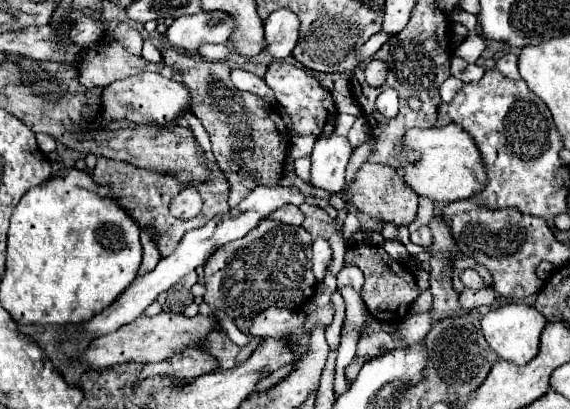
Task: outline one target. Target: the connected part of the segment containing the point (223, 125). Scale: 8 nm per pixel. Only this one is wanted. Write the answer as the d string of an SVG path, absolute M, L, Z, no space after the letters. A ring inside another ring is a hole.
M166 49L168 65L182 71L182 83L194 97L192 113L202 121L210 135L218 167L226 173L230 183L230 207L236 207L256 185L278 185L284 169L286 149L290 143L288 129L280 113L262 97L240 91L230 81L230 67L220 61L200 61L176 49ZM230 173L242 173L238 179Z

